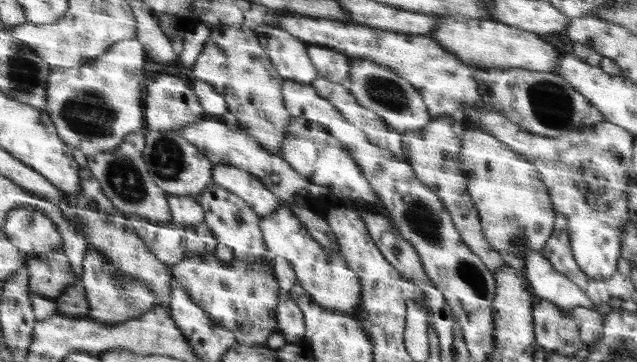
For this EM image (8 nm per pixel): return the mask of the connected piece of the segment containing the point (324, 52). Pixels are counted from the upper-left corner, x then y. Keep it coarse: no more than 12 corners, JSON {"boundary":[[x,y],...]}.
{"boundary":[[309,44],[320,76],[347,86],[354,57]]}

